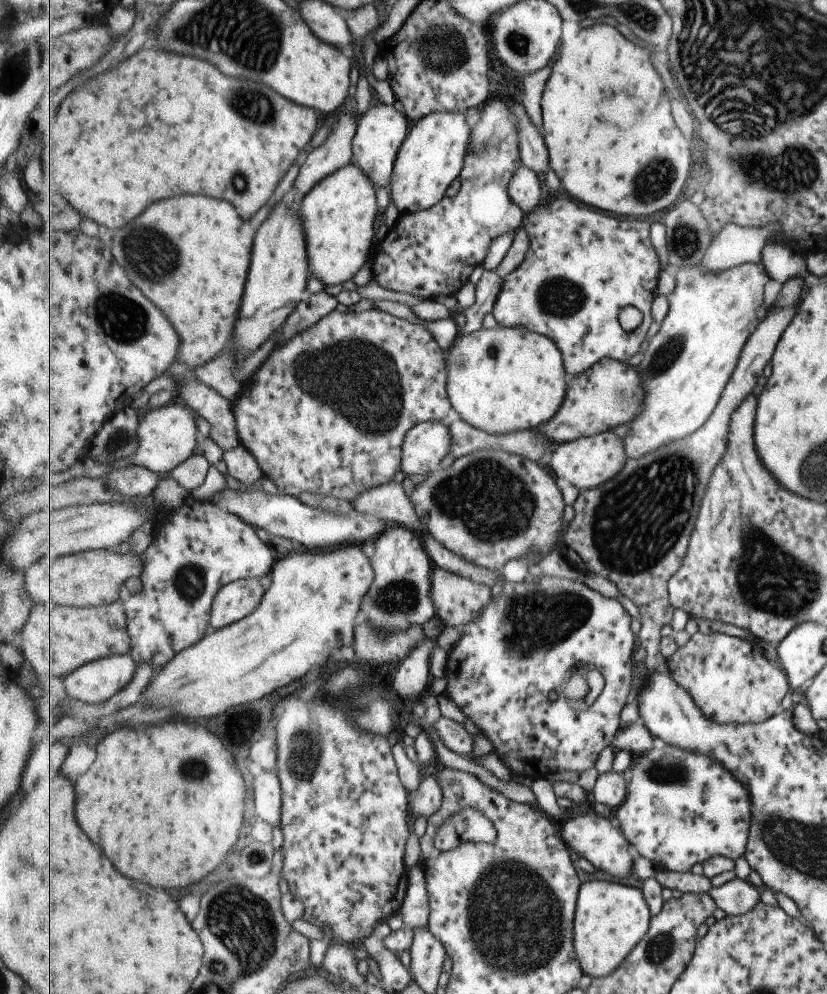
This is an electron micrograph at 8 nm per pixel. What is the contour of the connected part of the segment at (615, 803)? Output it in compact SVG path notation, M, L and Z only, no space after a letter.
M609 771L598 775L591 798L610 808L619 808L627 798L628 788L622 773Z

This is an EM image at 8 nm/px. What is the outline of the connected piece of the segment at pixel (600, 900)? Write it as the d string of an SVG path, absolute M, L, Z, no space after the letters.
M607 880L582 884L574 922L574 945L577 960L585 974L594 978L609 976L626 962L631 951L646 938L652 916L639 888Z

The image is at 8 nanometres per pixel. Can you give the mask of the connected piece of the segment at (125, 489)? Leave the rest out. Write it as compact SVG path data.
M139 465L122 466L107 474L108 485L122 492L123 496L151 497L161 482L156 472Z

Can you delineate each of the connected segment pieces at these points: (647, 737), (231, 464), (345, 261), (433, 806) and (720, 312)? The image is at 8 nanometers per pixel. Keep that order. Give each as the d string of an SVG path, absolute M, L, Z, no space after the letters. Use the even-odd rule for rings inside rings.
M633 722L616 735L614 750L631 751L639 758L655 748L657 743L658 740L643 722Z
M241 444L237 448L224 452L223 464L227 473L234 477L243 488L250 488L265 474L259 466L258 460Z
M355 162L333 171L315 185L298 204L302 221L306 228L309 242L310 272L322 280L325 286L339 286L351 278L365 266L373 252L375 238L375 222L379 218L379 204L375 194L376 182Z
M428 775L420 784L419 790L412 794L411 812L413 819L416 815L429 818L442 805L444 792L437 775Z
M763 262L761 263L745 263L738 267L733 267L724 271L711 272L708 271L703 265L683 265L675 270L677 284L675 290L667 297L669 306L666 317L660 324L660 329L654 337L647 341L645 346L644 359L638 364L641 369L642 377L644 378L644 387L646 388L646 402L643 405L642 412L633 423L629 424L630 434L624 438L626 442L626 451L628 458L638 459L645 456L647 453L659 450L659 447L664 447L670 442L677 439L685 438L693 434L698 428L705 424L710 416L713 414L715 407L718 406L719 399L722 398L723 391L726 390L727 383L730 382L735 369L738 367L739 361L742 358L742 352L746 348L747 341L753 334L753 329L759 321L759 310L765 304L765 286L767 282L773 279L767 272Z

